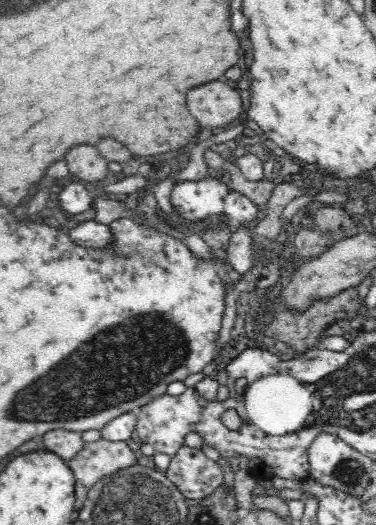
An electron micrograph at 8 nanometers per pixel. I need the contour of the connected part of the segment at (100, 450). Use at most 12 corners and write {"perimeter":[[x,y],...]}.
{"perimeter":[[100,438],[66,463],[76,477],[74,507],[88,488],[138,459],[126,442]]}

